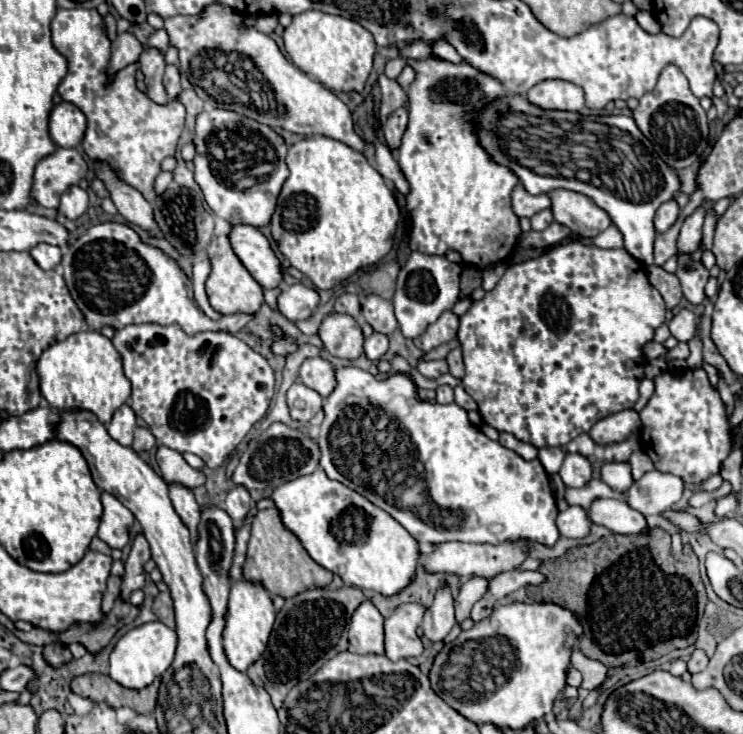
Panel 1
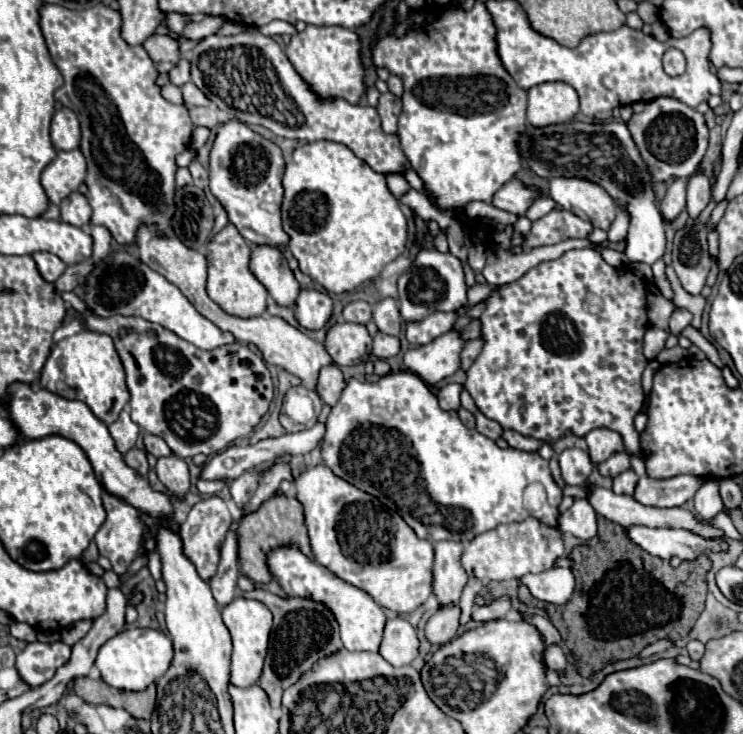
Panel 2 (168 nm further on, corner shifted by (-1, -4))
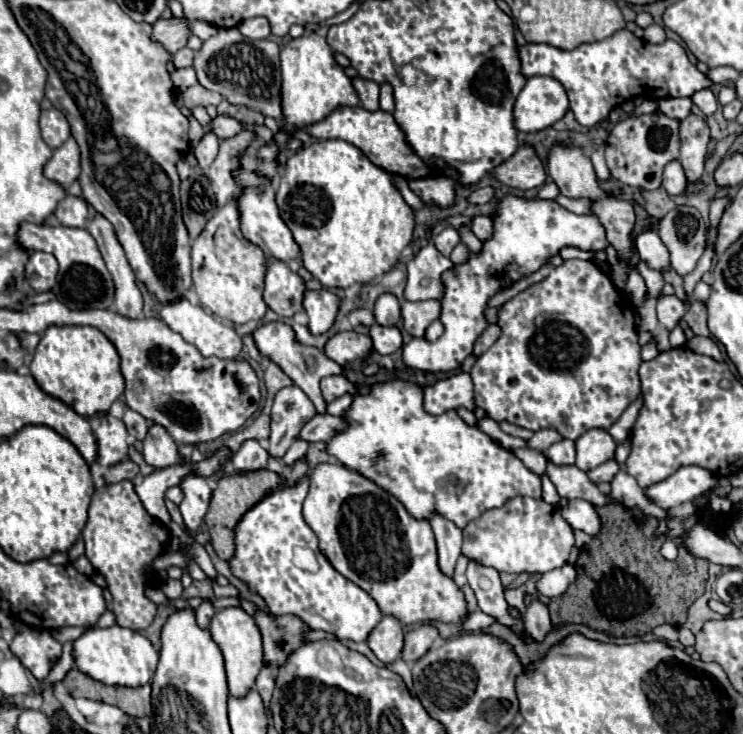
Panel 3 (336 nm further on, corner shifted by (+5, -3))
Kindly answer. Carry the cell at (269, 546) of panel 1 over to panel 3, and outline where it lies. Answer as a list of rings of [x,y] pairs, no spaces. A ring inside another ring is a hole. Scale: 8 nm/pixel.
[[[298,461],[294,465],[292,471],[286,473],[286,481],[282,481],[282,477],[278,477],[272,471],[256,471],[256,473],[246,473],[246,475],[230,475],[230,477],[222,477],[218,481],[218,487],[212,493],[212,501],[210,501],[210,511],[206,515],[206,525],[210,529],[210,537],[212,537],[212,545],[218,553],[220,559],[230,561],[234,557],[236,551],[236,543],[234,543],[234,529],[240,523],[240,519],[256,505],[260,503],[268,493],[284,487],[284,485],[296,485],[306,473],[310,471],[310,467],[306,465],[306,461]]]

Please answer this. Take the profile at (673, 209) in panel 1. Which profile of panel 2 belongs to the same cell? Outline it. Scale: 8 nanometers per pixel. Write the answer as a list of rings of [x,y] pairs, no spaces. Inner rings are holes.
[[[676,178],[666,190],[664,200],[660,202],[660,210],[664,220],[672,222],[684,208],[686,208],[686,180]]]

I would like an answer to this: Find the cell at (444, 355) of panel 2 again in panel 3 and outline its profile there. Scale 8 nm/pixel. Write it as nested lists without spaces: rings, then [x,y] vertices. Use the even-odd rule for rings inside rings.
[[[504,197],[498,205],[498,215],[494,217],[494,235],[482,245],[480,255],[470,255],[468,263],[456,265],[452,273],[444,273],[444,299],[440,321],[444,323],[444,333],[436,341],[412,339],[402,347],[402,359],[408,367],[440,373],[456,371],[462,361],[472,353],[474,341],[486,329],[484,309],[488,297],[510,287],[518,279],[540,269],[548,257],[558,255],[566,245],[574,245],[586,251],[606,249],[608,241],[604,237],[604,227],[596,215],[576,215],[562,209],[556,201],[534,201],[520,197]]]

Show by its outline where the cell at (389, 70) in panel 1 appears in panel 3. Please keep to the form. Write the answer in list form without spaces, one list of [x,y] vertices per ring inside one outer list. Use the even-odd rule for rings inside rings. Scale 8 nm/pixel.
[[[388,83],[380,85],[380,109],[392,113],[394,109],[394,95],[392,95],[392,87]]]

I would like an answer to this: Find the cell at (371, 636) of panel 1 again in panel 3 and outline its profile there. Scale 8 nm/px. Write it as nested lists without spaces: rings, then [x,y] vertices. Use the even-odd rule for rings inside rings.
[[[304,477],[294,487],[282,487],[270,493],[266,499],[254,505],[236,527],[236,555],[230,561],[230,569],[232,565],[236,565],[234,575],[246,581],[250,589],[258,591],[264,597],[270,613],[276,615],[294,613],[298,617],[304,617],[304,621],[308,621],[312,629],[322,629],[334,633],[338,639],[352,639],[356,643],[366,641],[370,631],[382,619],[382,611],[364,589],[360,589],[356,583],[348,581],[334,569],[330,569],[328,559],[318,551],[318,539],[302,519],[302,503],[306,499],[306,493],[308,493],[308,477]]]

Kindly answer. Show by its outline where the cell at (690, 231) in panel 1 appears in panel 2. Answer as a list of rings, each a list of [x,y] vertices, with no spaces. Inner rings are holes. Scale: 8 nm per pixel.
[[[696,170],[688,178],[688,206],[686,206],[688,214],[696,218],[710,202],[710,196],[712,196],[712,186],[708,176],[702,170]]]

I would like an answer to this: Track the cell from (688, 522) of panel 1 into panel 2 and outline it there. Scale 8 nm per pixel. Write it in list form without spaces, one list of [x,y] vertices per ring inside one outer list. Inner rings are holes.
[[[588,484],[586,490],[588,490],[588,496],[586,496],[586,498],[588,498],[588,502],[592,504],[592,508],[594,508],[598,514],[602,514],[604,518],[608,518],[608,520],[612,520],[612,522],[616,522],[616,524],[620,524],[620,526],[624,526],[624,528],[626,528],[626,526],[686,528],[686,530],[692,530],[692,532],[696,532],[696,534],[700,534],[700,536],[704,536],[704,538],[716,538],[716,536],[724,538],[724,532],[722,532],[722,530],[718,530],[718,528],[714,528],[714,526],[708,526],[708,524],[696,522],[696,518],[694,518],[688,510],[684,510],[684,508],[642,506],[642,504],[636,502],[632,496],[618,496],[618,494],[614,494],[612,490],[606,490],[606,488],[600,488],[600,486],[594,486],[594,484]]]

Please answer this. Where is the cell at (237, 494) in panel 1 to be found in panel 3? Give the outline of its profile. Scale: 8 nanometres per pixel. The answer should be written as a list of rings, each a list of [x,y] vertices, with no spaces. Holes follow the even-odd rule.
[[[246,441],[232,457],[232,467],[236,475],[244,475],[250,471],[266,469],[268,463],[268,451],[260,447],[258,441]]]

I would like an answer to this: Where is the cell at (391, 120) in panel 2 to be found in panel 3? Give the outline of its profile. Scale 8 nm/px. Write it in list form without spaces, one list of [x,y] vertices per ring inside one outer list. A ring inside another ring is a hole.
[[[356,77],[352,79],[354,83],[354,89],[362,101],[362,107],[368,109],[368,111],[378,111],[380,105],[378,105],[378,91],[380,91],[380,85],[374,83],[374,81],[368,81],[368,79],[362,79],[362,77]]]

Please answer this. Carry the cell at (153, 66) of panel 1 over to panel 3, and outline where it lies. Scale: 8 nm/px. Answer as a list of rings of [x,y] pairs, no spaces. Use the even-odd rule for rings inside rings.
[[[160,19],[156,25],[152,25],[152,41],[160,43],[170,57],[180,51],[190,37],[190,31],[186,27],[186,19]]]

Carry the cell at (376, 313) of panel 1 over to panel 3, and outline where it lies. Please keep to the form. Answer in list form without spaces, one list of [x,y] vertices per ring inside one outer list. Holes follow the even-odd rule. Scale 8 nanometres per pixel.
[[[384,293],[376,299],[376,305],[374,305],[374,319],[378,325],[384,325],[384,327],[392,327],[398,323],[400,319],[400,303],[394,295],[390,293]]]

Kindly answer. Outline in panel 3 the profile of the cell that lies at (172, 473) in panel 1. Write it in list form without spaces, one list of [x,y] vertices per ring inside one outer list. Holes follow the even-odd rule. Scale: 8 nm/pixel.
[[[126,407],[126,413],[122,417],[128,433],[138,439],[138,441],[144,441],[146,439],[146,433],[148,433],[148,421],[144,421],[144,417],[140,417],[140,413],[132,413],[132,409]]]

